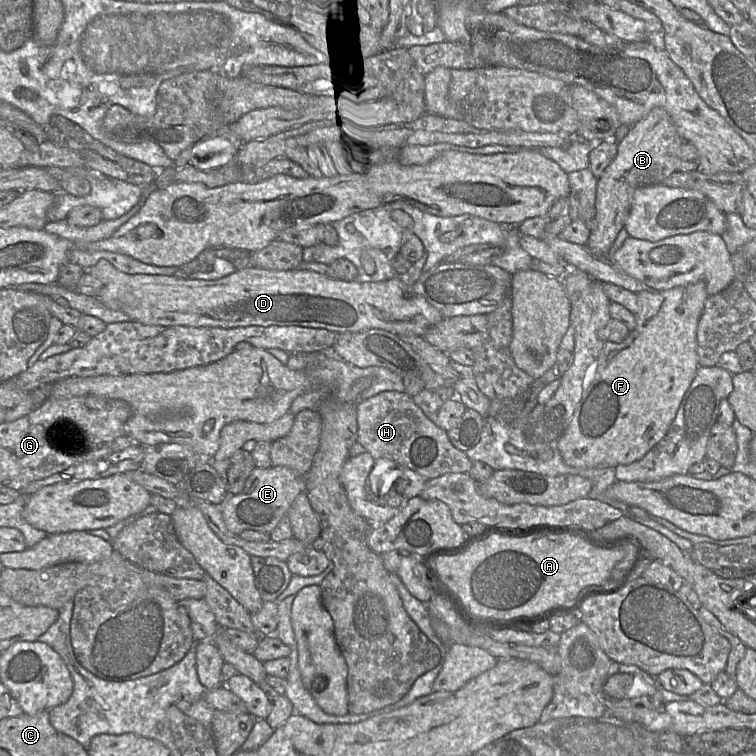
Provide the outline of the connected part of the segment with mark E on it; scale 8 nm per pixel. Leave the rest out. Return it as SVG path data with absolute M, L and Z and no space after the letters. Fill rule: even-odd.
M276 466L256 468L249 475L243 491L229 495L219 506L227 528L239 535L245 530L270 533L287 516L288 510L296 497L306 491L306 478L294 470Z

